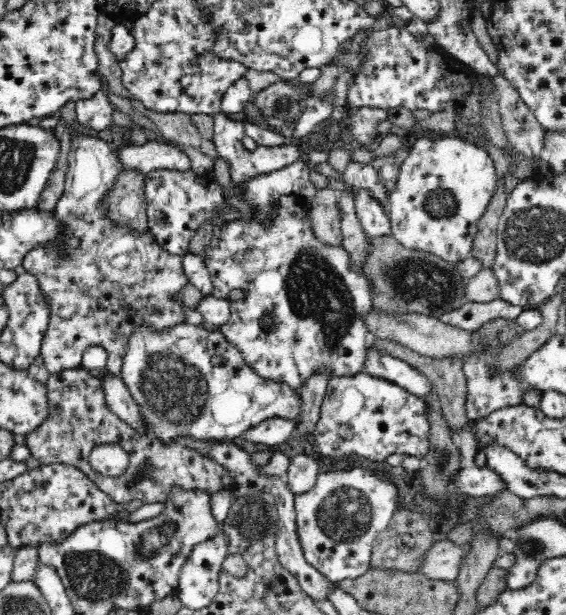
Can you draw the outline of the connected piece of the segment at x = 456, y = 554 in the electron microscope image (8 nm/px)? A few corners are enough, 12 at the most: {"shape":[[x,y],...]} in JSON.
{"shape":[[436,542],[422,571],[448,582],[458,577],[473,543]]}

